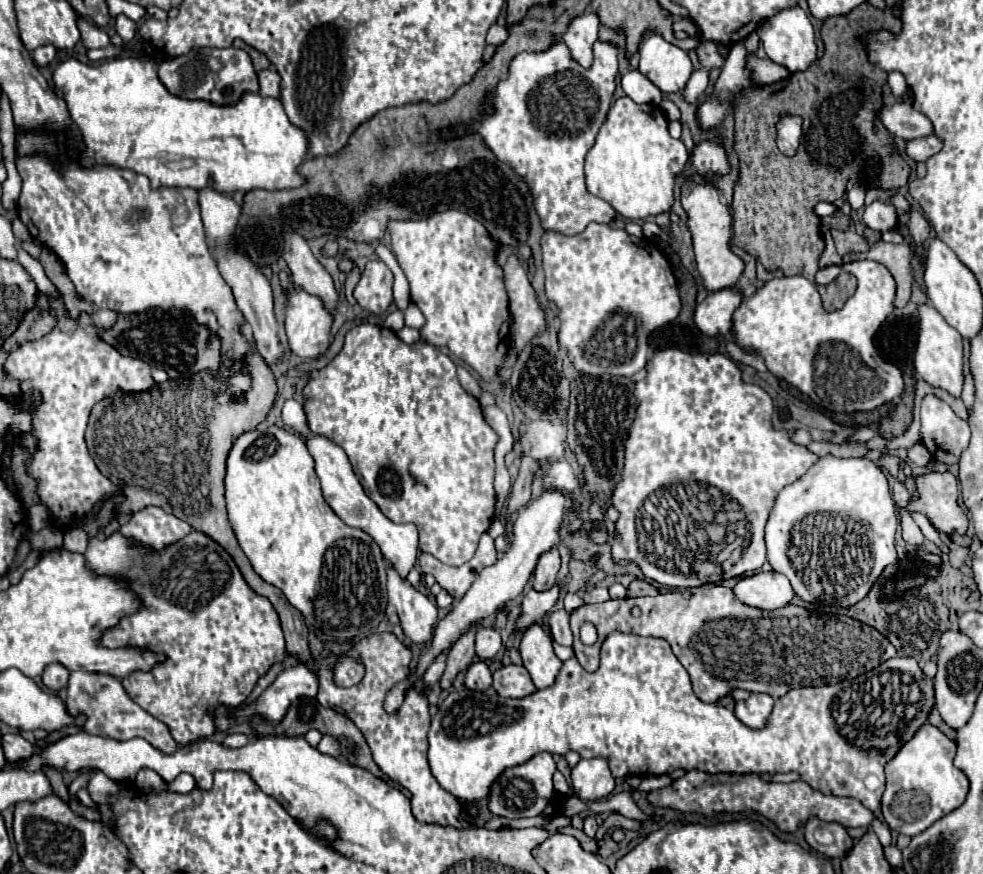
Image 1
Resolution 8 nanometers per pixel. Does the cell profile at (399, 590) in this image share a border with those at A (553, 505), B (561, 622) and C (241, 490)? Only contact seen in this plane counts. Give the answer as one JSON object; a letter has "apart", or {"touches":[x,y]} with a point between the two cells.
{"A":{"touches":[432,633]},"B":"apart","C":{"touches":[386,585]}}

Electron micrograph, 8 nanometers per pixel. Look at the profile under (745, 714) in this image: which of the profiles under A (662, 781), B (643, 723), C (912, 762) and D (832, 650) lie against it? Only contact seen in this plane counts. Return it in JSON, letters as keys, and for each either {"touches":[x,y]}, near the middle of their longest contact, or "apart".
{"A":"apart","B":{"touches":[752,727]},"C":"apart","D":{"touches":[765,693]}}

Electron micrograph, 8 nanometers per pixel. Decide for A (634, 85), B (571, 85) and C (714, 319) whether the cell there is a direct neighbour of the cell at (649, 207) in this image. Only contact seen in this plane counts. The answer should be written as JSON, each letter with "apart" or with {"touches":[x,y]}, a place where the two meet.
{"A":{"touches":[640,103]},"B":{"touches":[584,166]},"C":"apart"}

